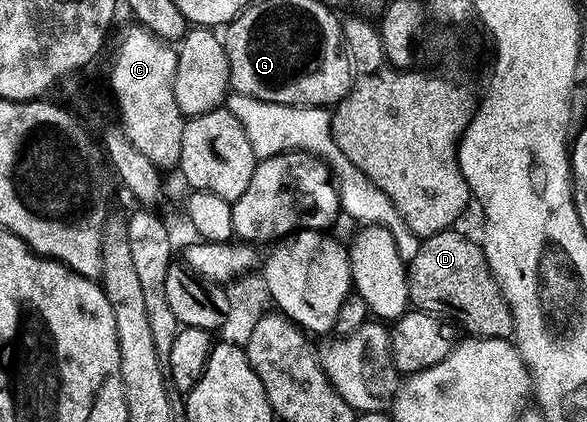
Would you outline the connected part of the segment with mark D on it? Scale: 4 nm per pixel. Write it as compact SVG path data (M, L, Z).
M456 228L443 230L421 241L418 256L406 266L408 301L417 310L451 320L461 331L468 330L464 332L473 338L511 339L516 322L488 267L483 245L458 231Z

